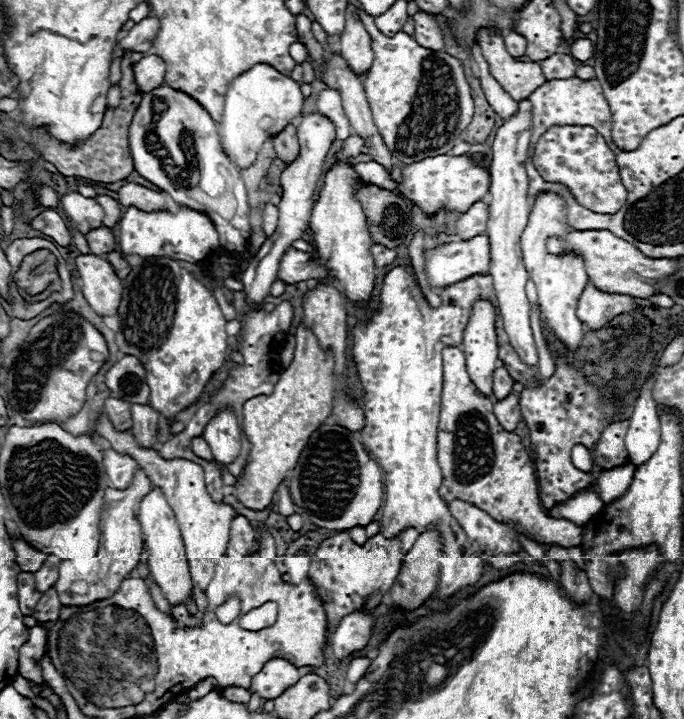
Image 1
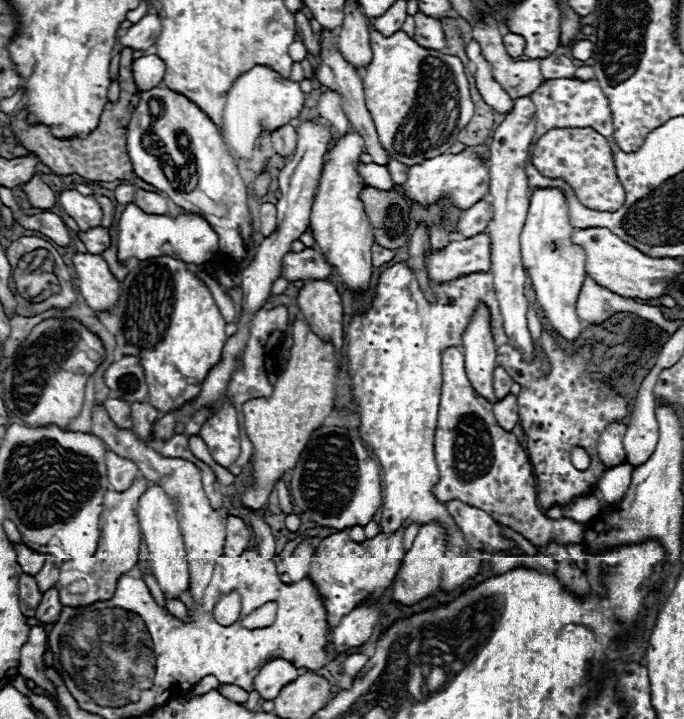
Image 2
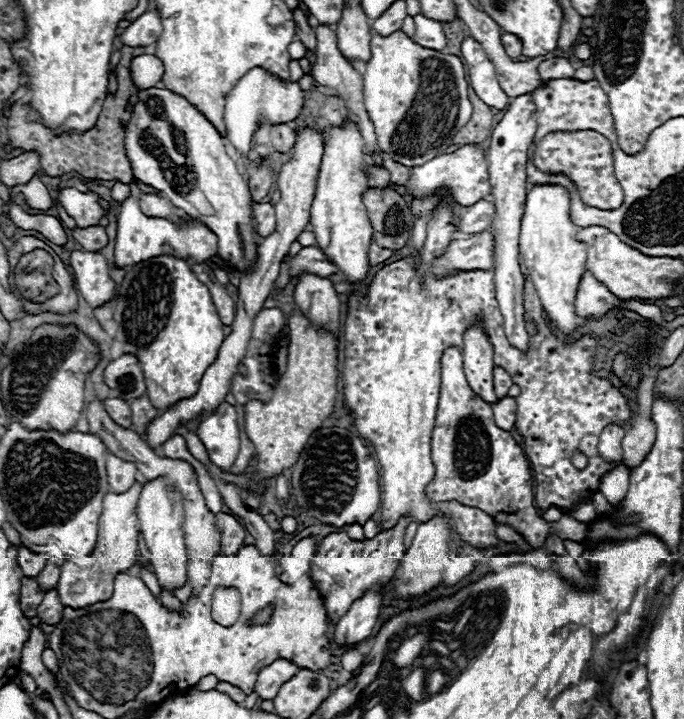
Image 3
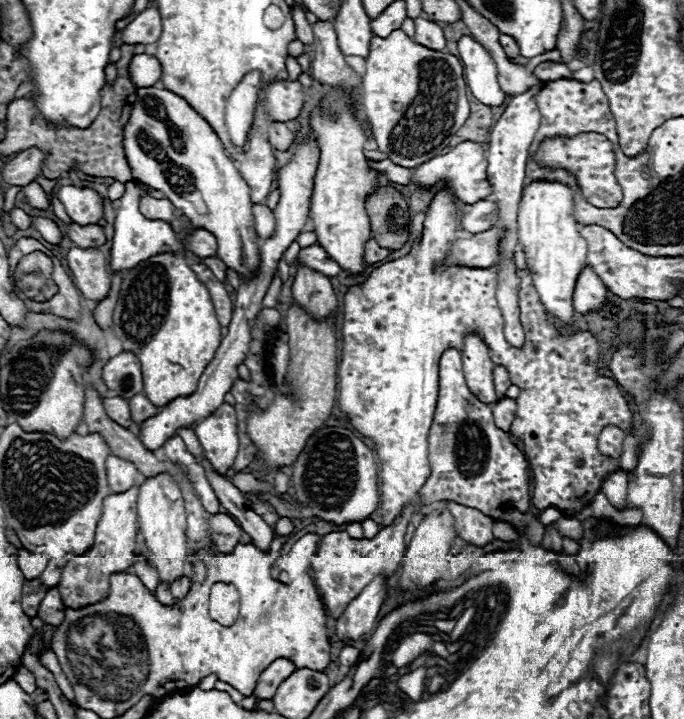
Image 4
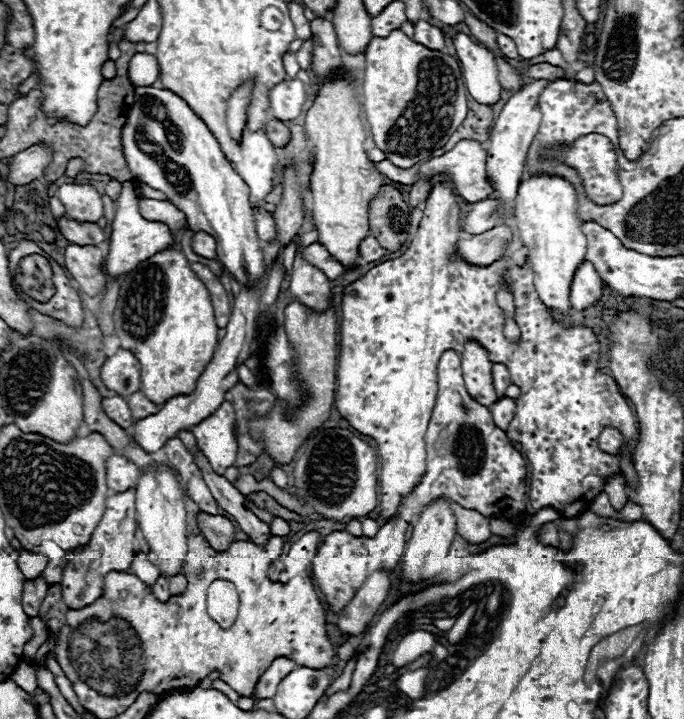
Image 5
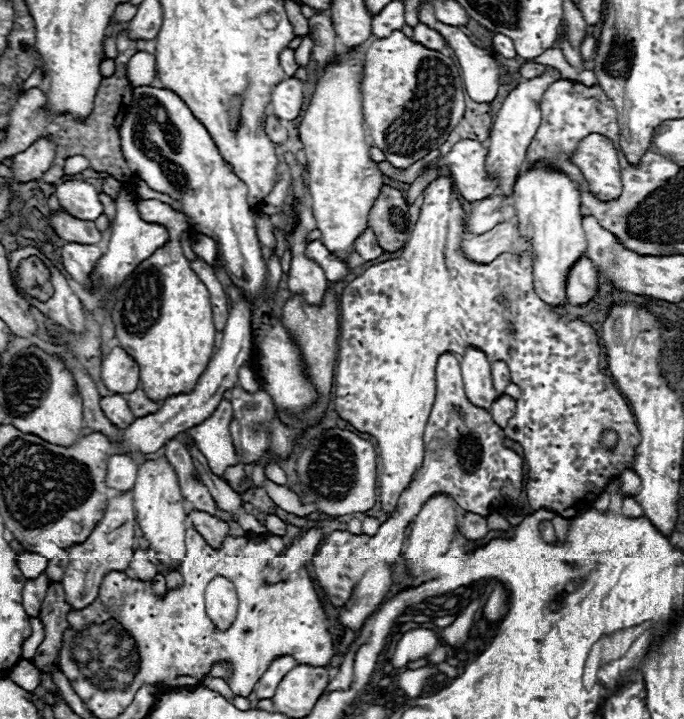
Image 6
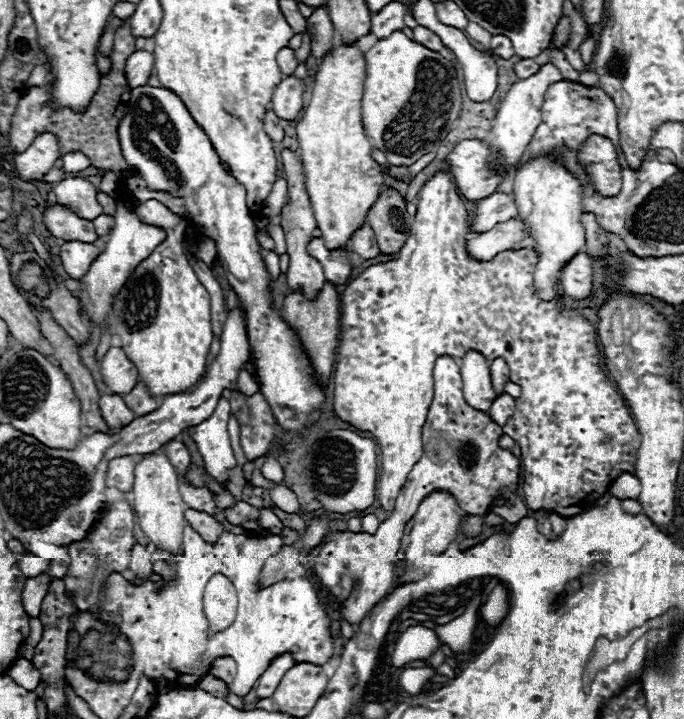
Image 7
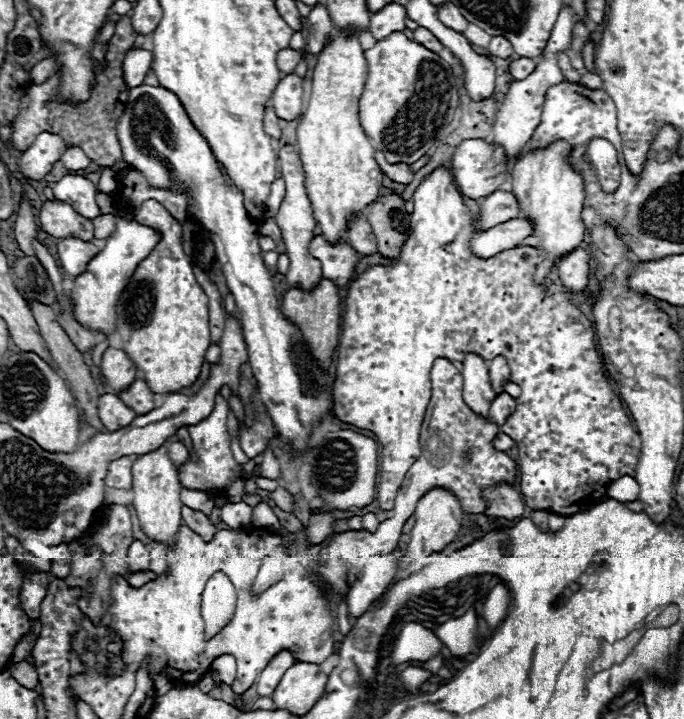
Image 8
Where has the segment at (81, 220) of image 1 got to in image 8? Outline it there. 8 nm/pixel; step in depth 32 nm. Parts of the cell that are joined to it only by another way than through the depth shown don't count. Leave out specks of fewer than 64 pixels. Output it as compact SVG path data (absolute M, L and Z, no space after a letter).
M66 174L54 186L54 196L62 202L68 202L74 210L80 210L84 218L100 216L100 208L96 204L96 188L94 184L80 174Z

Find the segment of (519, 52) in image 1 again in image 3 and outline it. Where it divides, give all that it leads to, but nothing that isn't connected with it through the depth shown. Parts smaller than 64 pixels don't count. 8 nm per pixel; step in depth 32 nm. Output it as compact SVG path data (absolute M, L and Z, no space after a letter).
M502 34L500 40L502 40L502 46L510 58L516 58L522 54L522 44L514 34Z

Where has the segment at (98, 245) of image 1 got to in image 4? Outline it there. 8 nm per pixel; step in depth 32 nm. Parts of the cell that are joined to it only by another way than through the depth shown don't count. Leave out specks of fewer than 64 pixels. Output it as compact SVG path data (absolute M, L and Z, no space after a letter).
M72 222L72 224L62 224L62 230L64 230L66 238L70 238L78 246L96 246L98 248L106 242L104 228L98 224L80 226L80 224Z

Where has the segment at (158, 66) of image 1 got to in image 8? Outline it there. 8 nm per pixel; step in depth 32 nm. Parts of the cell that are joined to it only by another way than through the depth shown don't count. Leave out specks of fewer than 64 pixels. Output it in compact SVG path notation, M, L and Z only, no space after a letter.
M132 48L126 52L126 58L122 60L122 76L128 88L140 86L144 82L146 72L150 70L152 54L144 48Z

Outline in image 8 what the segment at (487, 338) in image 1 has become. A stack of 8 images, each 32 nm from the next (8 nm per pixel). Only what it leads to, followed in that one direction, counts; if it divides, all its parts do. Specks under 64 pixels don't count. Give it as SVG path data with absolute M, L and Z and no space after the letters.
M468 354L462 362L462 378L464 378L464 402L466 406L492 422L490 418L490 402L496 398L496 392L490 386L488 366L478 354Z

